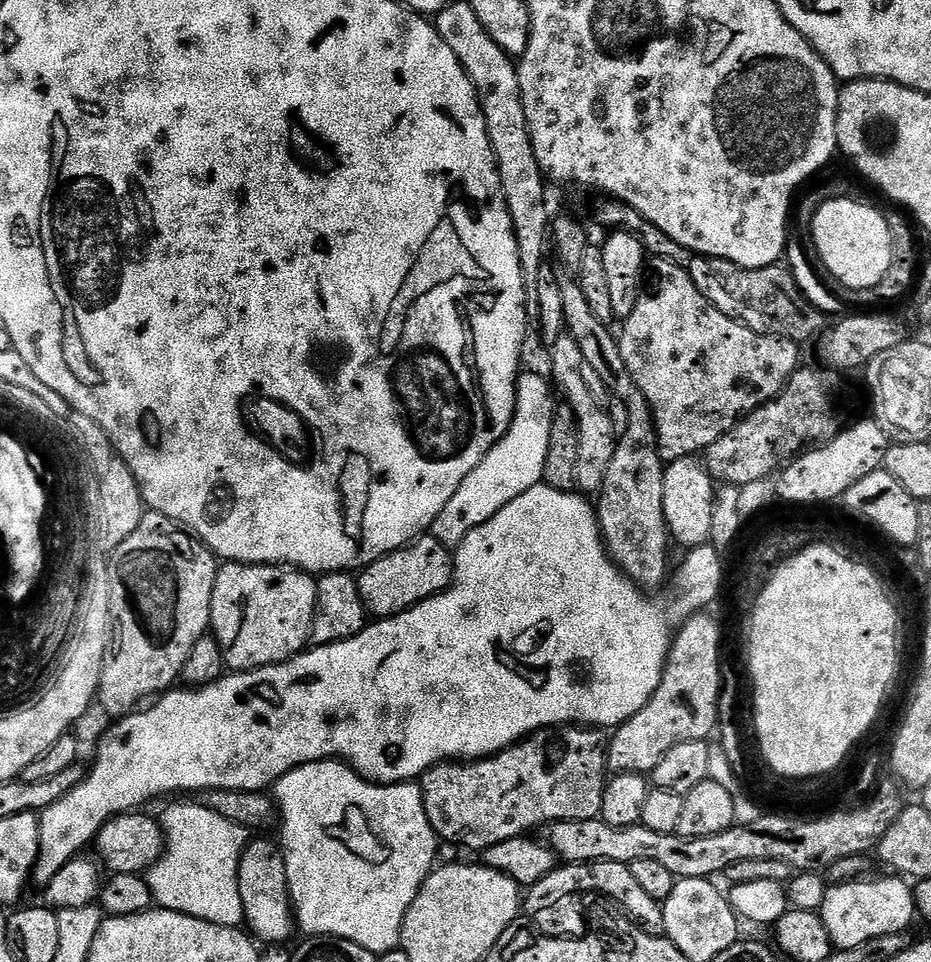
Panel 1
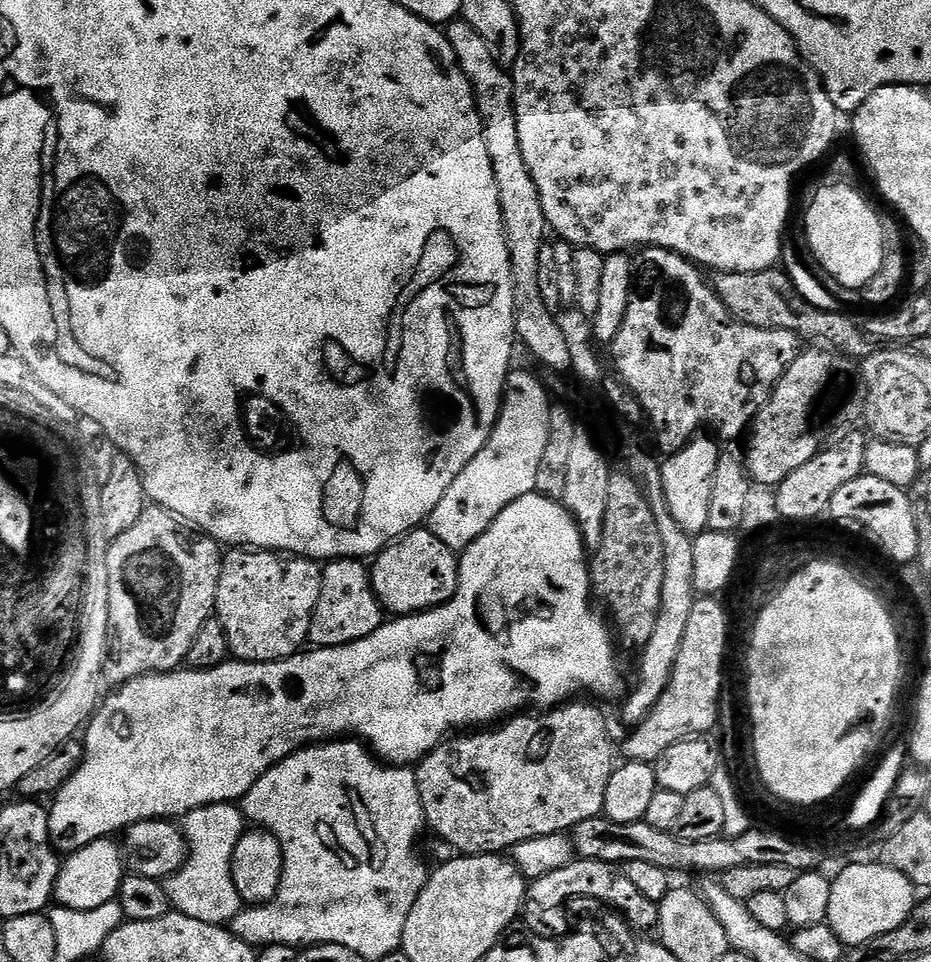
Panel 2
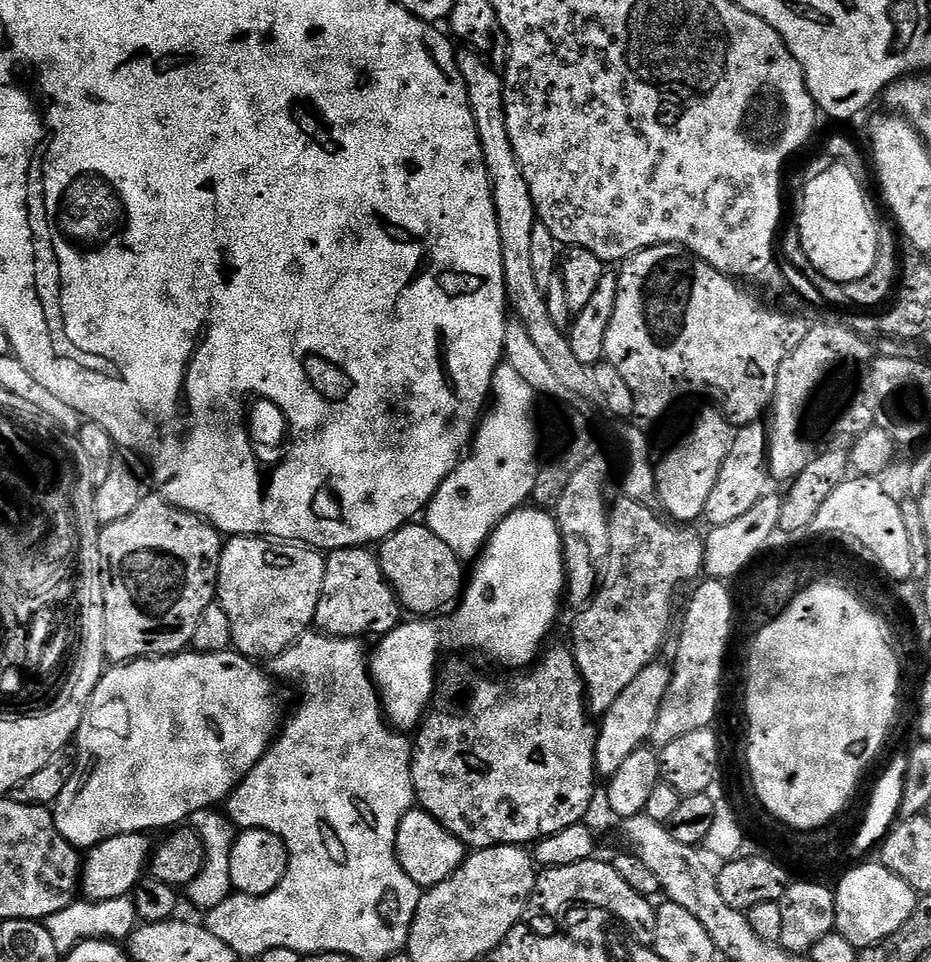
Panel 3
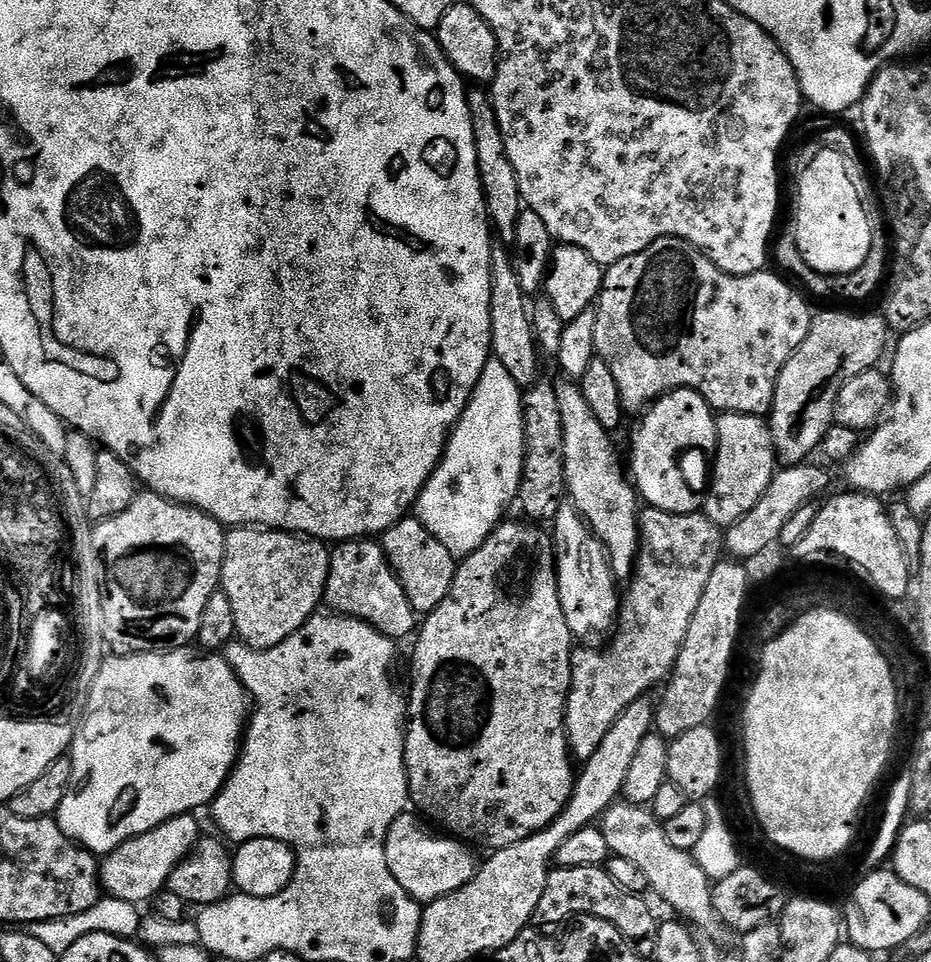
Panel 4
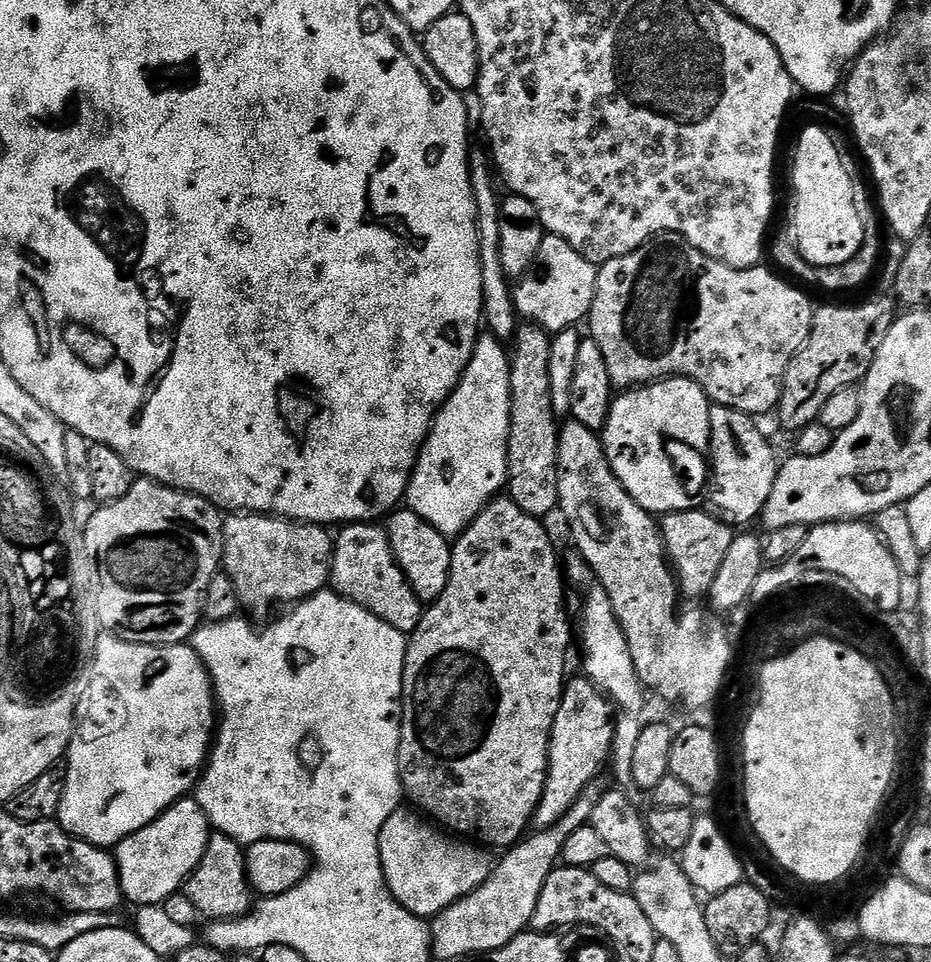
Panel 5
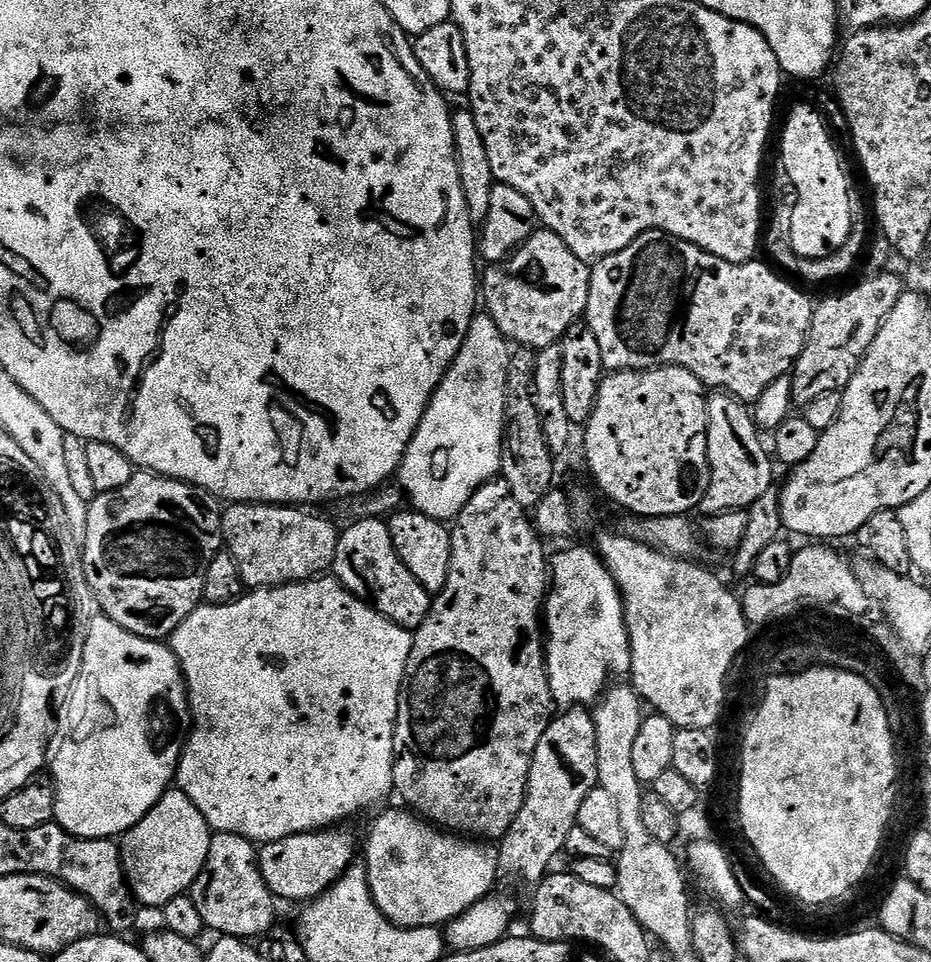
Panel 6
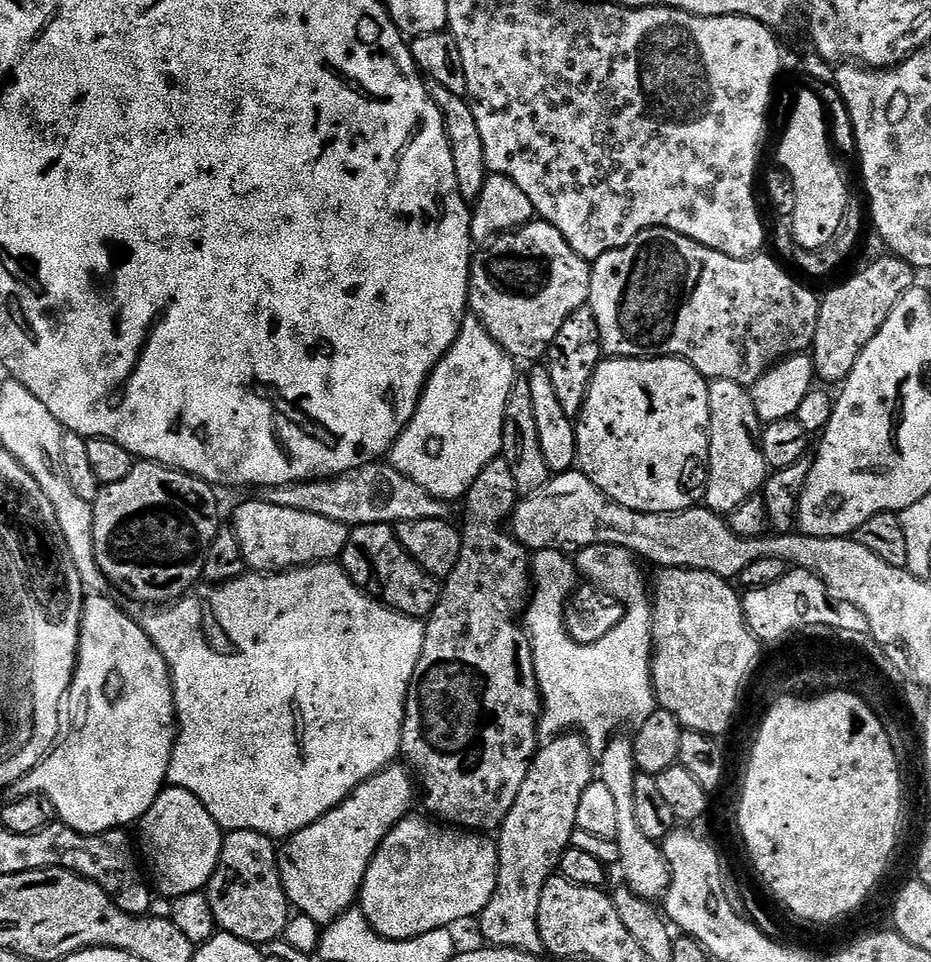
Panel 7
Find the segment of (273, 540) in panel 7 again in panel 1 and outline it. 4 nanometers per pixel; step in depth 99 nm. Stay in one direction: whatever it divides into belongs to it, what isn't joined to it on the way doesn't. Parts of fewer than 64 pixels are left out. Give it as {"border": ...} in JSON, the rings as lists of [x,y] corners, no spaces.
{"border":[[[224,562],[216,569],[212,595],[211,635],[222,646],[225,669],[253,672],[271,664],[281,664],[299,656],[309,647],[312,623],[316,613],[316,581],[311,572],[279,564],[234,564]]]}

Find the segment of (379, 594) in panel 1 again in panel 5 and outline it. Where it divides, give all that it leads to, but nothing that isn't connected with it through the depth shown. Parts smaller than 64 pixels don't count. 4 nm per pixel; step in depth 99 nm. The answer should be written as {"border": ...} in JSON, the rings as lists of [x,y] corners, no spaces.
{"border":[[[396,510],[387,517],[386,531],[394,558],[406,574],[414,594],[422,602],[437,600],[446,590],[452,565],[452,544],[449,537],[443,536],[430,522],[410,510]]]}

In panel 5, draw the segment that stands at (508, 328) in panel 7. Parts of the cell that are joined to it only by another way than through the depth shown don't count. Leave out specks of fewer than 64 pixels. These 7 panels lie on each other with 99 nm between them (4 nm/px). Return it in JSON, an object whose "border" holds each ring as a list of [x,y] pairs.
{"border":[[[551,234],[545,235],[532,269],[515,285],[517,313],[525,321],[545,328],[549,334],[577,327],[592,310],[597,271],[597,265],[588,261],[578,250],[574,250],[570,242]]]}

